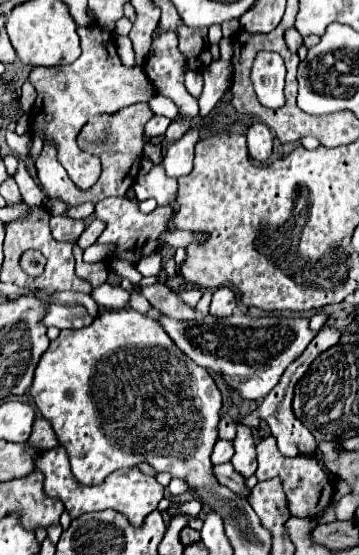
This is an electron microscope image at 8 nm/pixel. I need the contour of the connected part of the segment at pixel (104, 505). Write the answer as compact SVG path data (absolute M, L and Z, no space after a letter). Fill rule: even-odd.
M62 447L46 449L40 455L36 455L36 471L40 471L44 475L44 493L46 493L46 497L60 499L72 519L76 519L84 513L92 513L92 511L116 509L118 513L122 513L128 519L128 523L132 527L140 527L144 523L144 519L158 507L160 499L164 497L164 487L154 477L142 475L138 471L138 467L132 467L124 473L122 471L112 473L112 477L108 477L100 485L92 485L92 487L90 485L80 485L70 473L68 457L66 457Z

